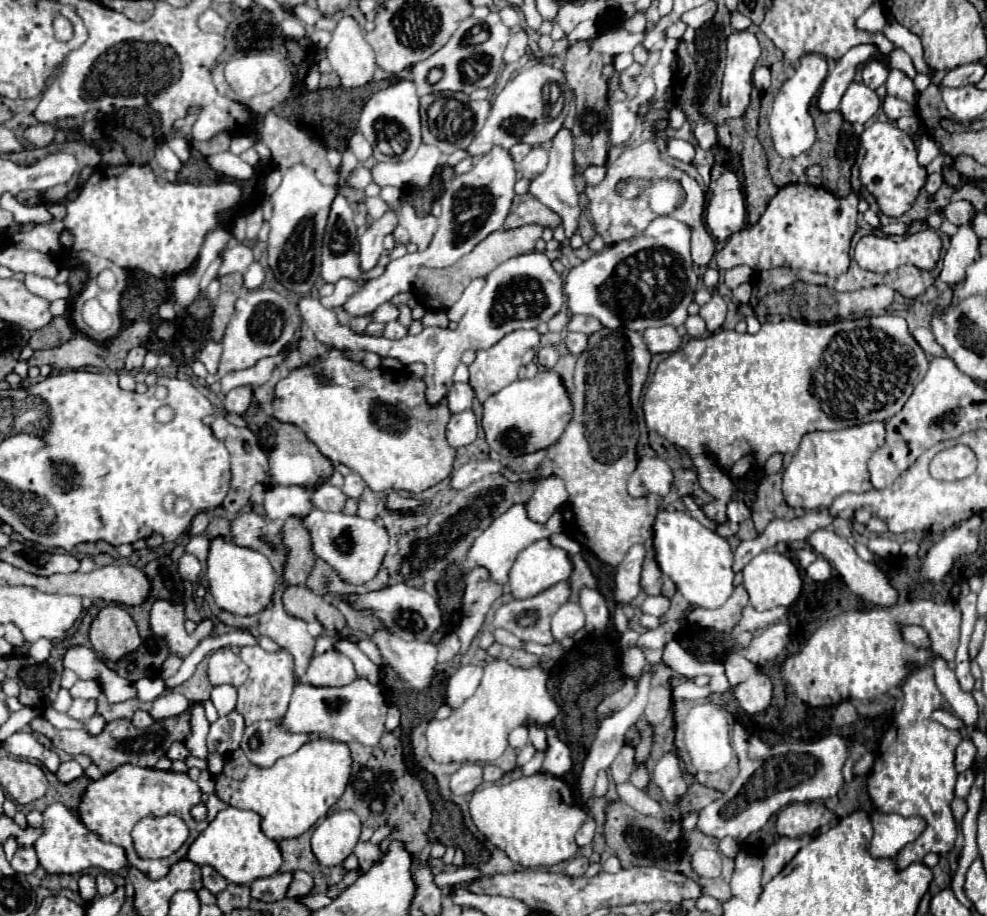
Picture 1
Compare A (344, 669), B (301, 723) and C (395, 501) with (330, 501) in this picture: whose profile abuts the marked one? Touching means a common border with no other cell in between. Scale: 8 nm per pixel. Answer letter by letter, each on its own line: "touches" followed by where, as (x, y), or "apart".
A: apart
B: apart
C: apart

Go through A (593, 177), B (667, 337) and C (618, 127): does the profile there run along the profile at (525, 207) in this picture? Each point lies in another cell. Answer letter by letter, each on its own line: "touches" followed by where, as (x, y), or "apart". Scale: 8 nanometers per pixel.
A: apart
B: apart
C: apart

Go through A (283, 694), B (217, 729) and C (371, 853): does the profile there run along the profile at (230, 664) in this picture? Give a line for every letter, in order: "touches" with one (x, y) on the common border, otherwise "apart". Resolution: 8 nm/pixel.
A: touches (245, 664)
B: apart
C: apart

